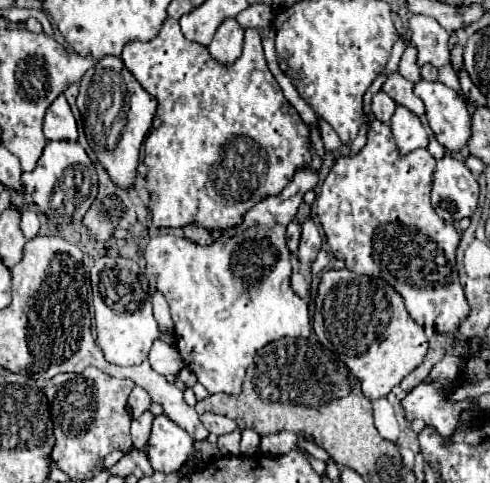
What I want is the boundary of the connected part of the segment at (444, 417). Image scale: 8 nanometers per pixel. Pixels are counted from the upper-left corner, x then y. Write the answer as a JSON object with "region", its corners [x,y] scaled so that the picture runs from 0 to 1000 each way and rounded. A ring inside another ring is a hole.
{"region":[[[888,793],[880,797],[851,797],[822,830],[831,867],[859,863],[867,880],[888,884],[904,905],[920,901],[937,876],[937,859],[945,847],[965,843],[965,830],[916,834],[916,818],[908,818]]]}

